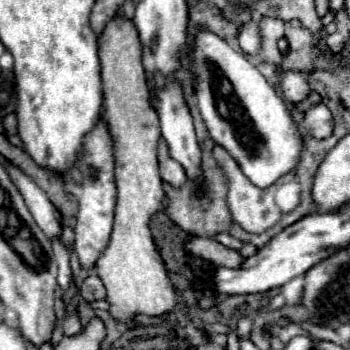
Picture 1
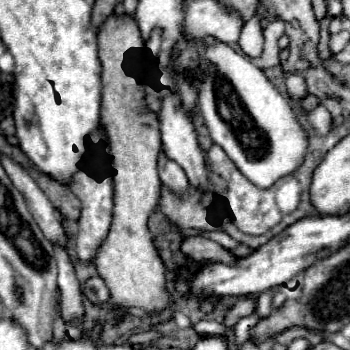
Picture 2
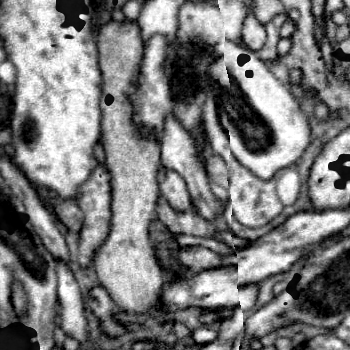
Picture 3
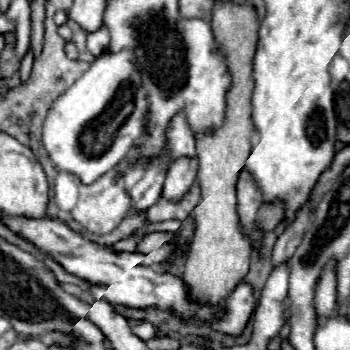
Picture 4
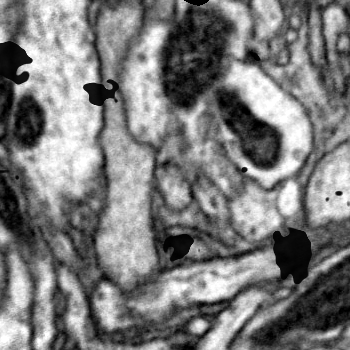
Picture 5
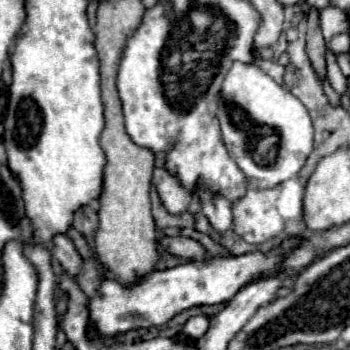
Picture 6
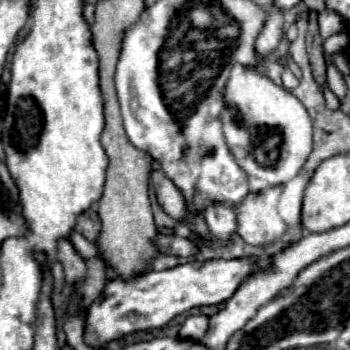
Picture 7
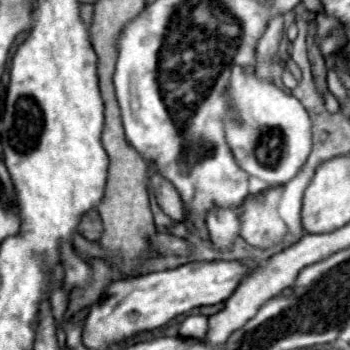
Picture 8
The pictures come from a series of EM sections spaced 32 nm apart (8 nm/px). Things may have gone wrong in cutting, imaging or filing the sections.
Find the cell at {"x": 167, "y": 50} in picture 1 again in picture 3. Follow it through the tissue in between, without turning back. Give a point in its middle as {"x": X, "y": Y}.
{"x": 159, "y": 16}

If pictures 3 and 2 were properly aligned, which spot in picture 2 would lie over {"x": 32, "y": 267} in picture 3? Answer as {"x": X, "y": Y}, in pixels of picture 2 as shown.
{"x": 32, "y": 258}

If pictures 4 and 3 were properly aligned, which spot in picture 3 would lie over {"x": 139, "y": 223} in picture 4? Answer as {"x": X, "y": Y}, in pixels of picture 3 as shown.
{"x": 215, "y": 237}

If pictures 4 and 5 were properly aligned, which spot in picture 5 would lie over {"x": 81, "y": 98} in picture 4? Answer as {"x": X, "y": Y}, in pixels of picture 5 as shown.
{"x": 273, "y": 103}

